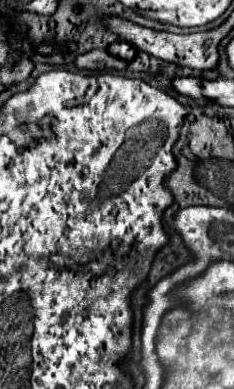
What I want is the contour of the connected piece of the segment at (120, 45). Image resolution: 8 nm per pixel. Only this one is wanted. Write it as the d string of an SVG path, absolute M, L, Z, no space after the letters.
M127 41L111 43L111 45L107 47L107 51L109 51L111 55L115 55L115 57L125 59L125 61L131 61L131 59L137 55L137 47L133 47L133 45L131 45L131 43L127 43Z

